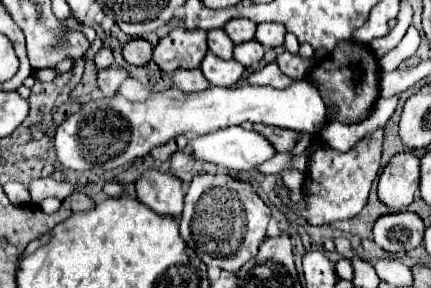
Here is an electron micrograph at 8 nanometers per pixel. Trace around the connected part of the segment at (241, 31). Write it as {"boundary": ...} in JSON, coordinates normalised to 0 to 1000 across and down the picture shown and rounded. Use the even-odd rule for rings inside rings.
{"boundary":[[[550,59],[550,66],[536,66],[527,73],[527,87],[517,94],[522,115],[536,128],[536,142],[550,156],[550,149],[568,149],[568,142],[582,142],[592,128],[592,101],[596,87],[587,73],[573,73],[564,59]]]}

